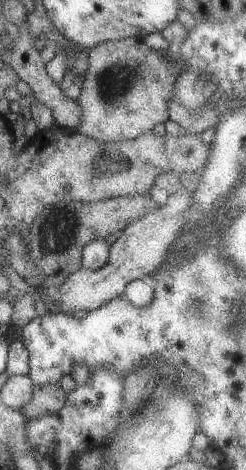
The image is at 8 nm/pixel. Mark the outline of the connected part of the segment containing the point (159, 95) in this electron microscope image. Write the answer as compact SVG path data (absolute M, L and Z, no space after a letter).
M125 37L118 41L107 41L91 47L88 54L88 68L85 70L83 88L79 96L81 118L76 130L99 142L121 142L137 138L151 131L155 124L169 120L169 100L176 99L175 84L183 72L193 70L178 56L171 54L173 62L163 54L151 50L147 42L137 37Z

